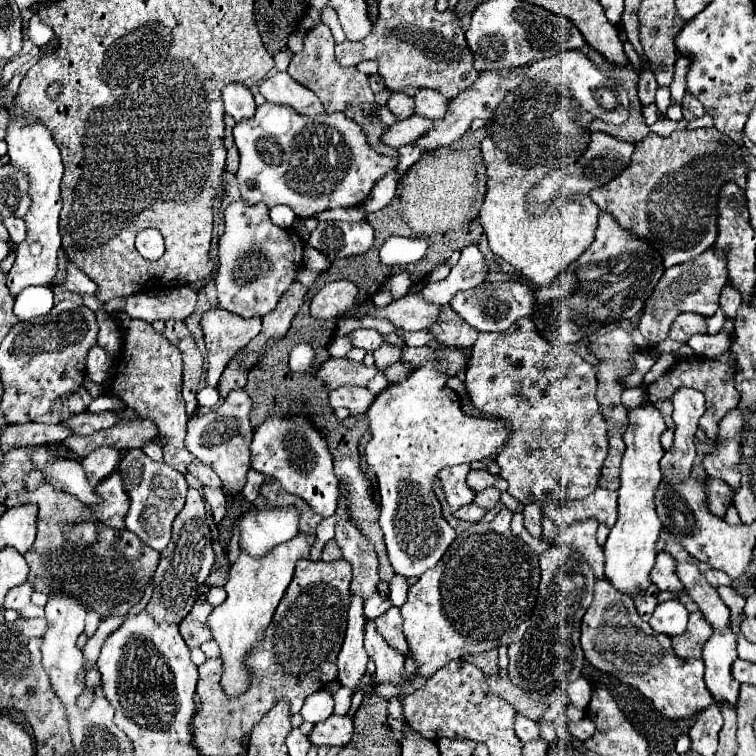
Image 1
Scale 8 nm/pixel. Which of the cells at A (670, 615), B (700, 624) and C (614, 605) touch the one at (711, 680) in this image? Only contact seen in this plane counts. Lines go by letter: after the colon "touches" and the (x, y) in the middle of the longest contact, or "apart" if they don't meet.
A: apart
B: touches (704, 643)
C: touches (704, 681)

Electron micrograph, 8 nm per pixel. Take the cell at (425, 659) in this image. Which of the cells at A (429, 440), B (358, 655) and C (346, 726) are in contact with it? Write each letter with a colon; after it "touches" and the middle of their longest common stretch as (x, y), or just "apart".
A: touches (438, 561)
B: apart
C: apart

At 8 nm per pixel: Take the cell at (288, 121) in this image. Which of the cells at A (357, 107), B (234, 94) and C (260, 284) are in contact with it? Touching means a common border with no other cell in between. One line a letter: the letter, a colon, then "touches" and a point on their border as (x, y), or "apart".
A: touches (363, 131)
B: touches (248, 118)
C: touches (255, 203)

